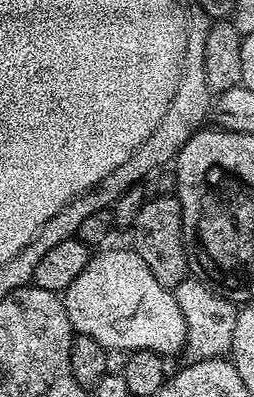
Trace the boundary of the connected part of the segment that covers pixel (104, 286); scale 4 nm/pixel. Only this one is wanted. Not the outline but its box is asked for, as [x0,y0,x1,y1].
[61,249,187,357]

